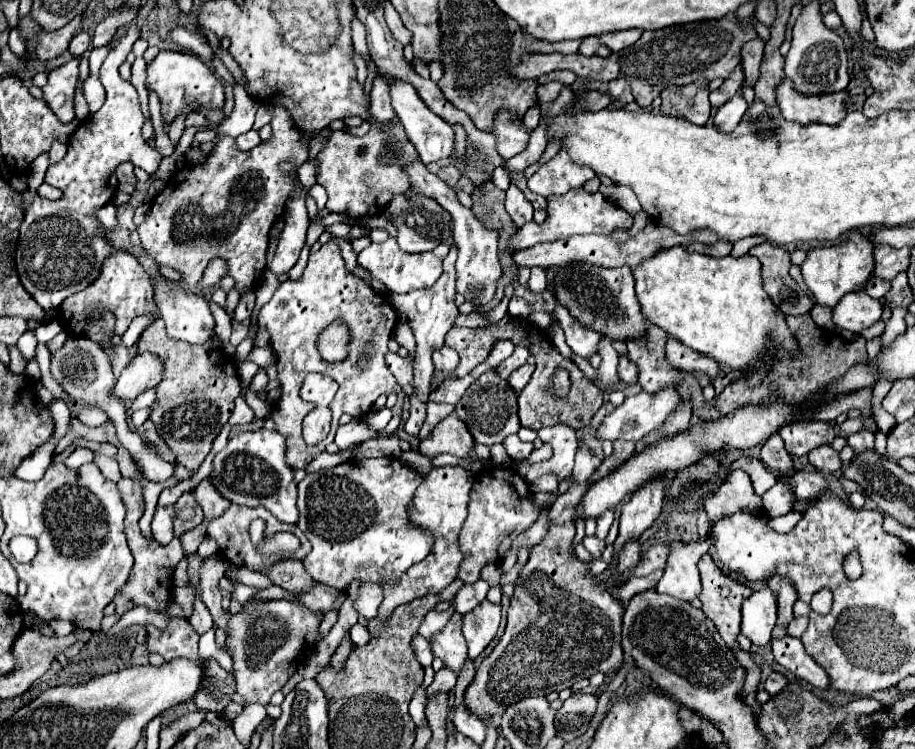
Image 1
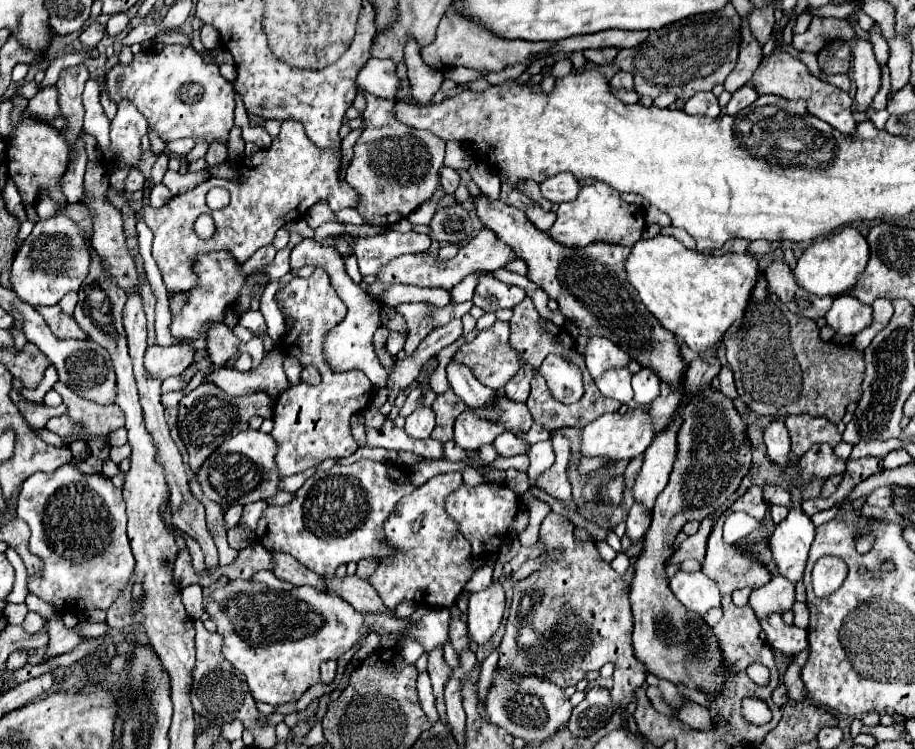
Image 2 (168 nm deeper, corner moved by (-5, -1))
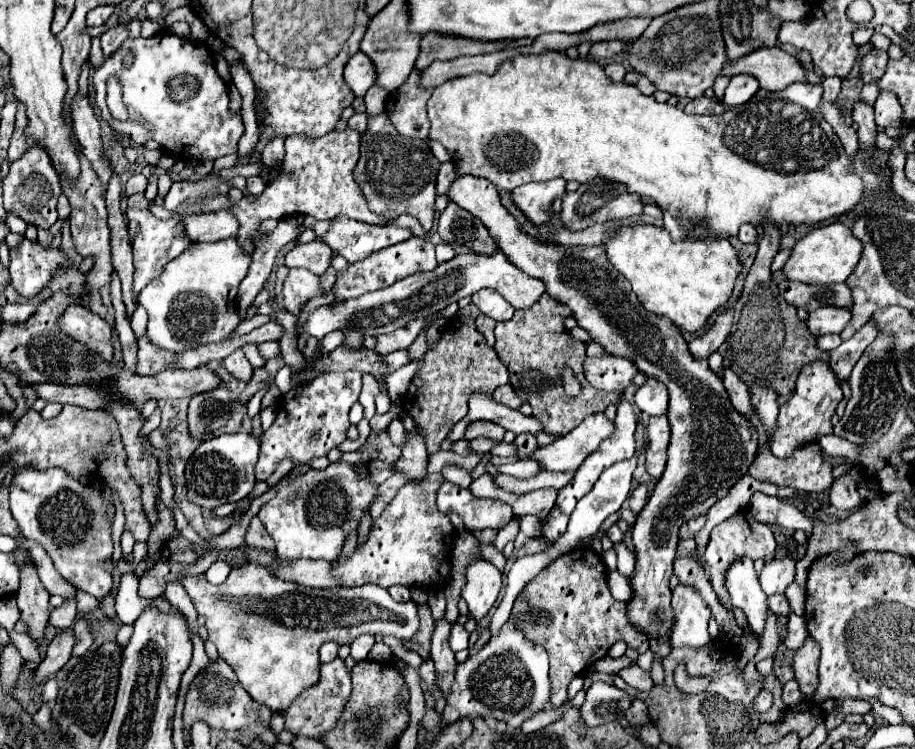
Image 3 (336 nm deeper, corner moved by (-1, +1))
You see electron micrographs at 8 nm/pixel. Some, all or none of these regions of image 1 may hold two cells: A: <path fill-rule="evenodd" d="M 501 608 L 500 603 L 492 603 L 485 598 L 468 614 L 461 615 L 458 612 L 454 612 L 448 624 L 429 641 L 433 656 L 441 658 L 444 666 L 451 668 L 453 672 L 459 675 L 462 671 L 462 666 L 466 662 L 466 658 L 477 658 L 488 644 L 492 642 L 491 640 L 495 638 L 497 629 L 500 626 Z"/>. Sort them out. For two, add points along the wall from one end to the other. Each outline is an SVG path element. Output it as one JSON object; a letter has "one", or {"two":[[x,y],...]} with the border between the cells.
{"A":{"two":[[462,615],[461,632],[466,641],[468,656]]}}

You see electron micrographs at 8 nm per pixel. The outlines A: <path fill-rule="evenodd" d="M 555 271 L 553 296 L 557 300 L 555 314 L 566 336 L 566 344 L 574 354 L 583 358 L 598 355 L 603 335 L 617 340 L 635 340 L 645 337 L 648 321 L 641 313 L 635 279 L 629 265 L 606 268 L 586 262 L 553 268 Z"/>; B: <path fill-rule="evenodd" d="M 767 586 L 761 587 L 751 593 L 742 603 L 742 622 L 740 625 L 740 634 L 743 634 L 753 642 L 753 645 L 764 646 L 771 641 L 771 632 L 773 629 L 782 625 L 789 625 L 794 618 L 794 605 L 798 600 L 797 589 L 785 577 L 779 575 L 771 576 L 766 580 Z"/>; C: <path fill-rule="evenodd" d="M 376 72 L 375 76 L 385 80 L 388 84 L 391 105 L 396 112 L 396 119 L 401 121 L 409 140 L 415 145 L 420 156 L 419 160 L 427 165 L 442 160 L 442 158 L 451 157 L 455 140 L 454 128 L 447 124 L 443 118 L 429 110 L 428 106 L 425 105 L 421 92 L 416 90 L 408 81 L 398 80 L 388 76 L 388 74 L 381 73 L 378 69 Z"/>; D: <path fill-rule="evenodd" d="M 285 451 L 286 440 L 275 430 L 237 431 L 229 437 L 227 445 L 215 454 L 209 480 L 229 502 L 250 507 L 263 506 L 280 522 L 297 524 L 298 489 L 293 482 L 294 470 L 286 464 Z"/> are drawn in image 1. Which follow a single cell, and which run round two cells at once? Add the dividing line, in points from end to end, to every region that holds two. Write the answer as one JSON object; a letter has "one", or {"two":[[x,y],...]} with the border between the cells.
{"A":{"two":[[557,303],[563,305],[583,325],[598,331],[602,335]]},"B":{"two":[[767,586],[775,595],[777,603],[776,625]]},"C":"one","D":"one"}

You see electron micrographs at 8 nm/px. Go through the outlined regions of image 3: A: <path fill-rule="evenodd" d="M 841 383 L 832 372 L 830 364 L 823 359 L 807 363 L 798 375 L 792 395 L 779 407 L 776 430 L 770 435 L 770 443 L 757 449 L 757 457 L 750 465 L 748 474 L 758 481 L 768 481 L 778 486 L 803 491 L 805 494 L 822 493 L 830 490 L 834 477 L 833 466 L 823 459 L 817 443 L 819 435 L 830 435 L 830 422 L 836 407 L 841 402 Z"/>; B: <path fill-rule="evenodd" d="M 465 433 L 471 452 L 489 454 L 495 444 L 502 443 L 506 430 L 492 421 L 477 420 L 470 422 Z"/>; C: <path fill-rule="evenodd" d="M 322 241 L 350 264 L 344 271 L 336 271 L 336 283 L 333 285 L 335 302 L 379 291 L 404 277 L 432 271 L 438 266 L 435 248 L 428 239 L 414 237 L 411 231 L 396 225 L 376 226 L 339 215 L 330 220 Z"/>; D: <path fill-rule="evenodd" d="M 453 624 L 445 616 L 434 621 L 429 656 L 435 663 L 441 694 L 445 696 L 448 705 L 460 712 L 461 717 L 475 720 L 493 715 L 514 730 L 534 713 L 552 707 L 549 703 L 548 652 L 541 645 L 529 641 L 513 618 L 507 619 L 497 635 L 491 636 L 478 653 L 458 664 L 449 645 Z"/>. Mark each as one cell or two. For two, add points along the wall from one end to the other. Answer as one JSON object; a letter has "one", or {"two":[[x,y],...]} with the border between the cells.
{"A":{"two":[[816,442],[799,444],[786,457],[779,457],[774,454],[769,448],[769,443]]},"B":{"two":[[469,441],[472,438],[484,436],[494,444]]},"C":{"two":[[413,236],[389,246],[384,246],[360,260],[349,263]]},"D":{"two":[[457,664],[452,669],[452,680],[446,696]]}}

